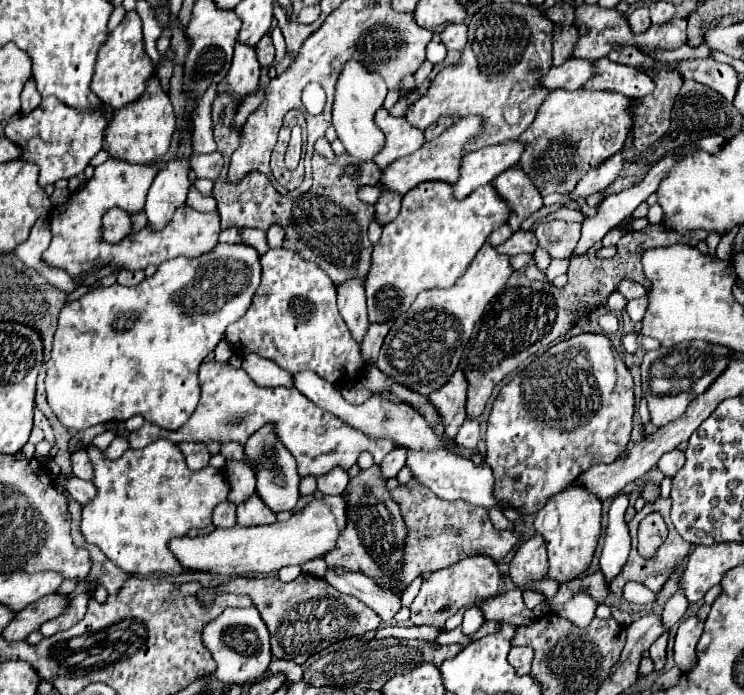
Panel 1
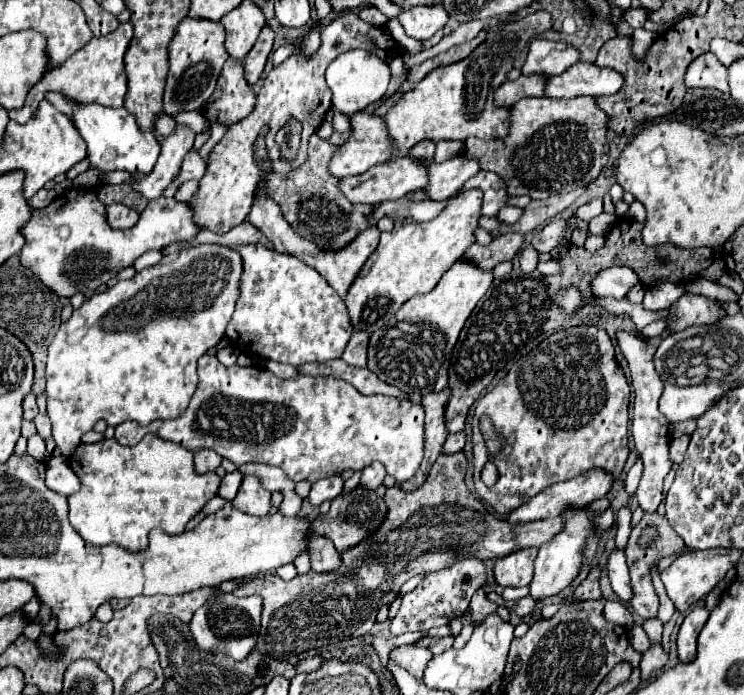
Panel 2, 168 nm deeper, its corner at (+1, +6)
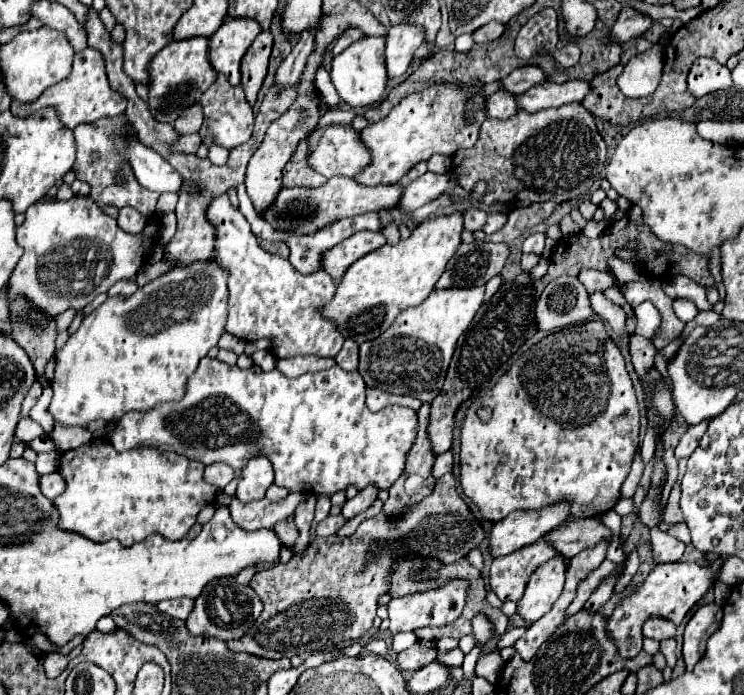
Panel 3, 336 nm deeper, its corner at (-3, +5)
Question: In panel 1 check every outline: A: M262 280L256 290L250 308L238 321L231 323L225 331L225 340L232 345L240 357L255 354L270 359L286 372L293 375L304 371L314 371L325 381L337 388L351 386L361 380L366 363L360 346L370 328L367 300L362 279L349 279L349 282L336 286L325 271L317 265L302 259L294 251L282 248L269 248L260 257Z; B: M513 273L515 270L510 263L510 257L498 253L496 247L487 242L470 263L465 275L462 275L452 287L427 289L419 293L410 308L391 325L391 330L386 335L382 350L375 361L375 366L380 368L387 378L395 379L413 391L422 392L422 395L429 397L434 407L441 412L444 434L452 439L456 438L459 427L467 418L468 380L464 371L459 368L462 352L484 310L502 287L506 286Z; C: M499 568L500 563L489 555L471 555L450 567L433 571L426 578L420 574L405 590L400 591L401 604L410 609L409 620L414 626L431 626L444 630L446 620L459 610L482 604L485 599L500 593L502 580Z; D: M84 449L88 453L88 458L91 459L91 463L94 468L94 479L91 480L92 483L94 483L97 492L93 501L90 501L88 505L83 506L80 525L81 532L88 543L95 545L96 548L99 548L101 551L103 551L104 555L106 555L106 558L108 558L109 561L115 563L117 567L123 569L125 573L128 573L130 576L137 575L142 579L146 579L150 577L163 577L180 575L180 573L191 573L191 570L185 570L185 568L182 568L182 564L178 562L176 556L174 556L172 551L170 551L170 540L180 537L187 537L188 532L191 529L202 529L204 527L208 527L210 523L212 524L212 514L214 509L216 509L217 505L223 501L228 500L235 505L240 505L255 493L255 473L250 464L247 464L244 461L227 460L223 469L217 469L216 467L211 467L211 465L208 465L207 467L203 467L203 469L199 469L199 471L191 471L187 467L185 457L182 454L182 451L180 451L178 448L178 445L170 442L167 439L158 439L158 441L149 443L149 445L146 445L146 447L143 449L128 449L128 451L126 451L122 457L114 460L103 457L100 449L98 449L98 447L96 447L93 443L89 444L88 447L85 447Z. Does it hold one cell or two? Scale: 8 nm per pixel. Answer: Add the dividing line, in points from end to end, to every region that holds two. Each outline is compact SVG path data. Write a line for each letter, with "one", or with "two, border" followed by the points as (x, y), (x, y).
A: two, border (337, 286), (337, 309), (349, 333), (359, 346)
B: two, border (458, 368), (443, 384), (427, 395)
C: two, border (425, 578), (417, 593), (409, 607)
D: two, border (223, 469), (222, 472), (230, 485), (228, 499)

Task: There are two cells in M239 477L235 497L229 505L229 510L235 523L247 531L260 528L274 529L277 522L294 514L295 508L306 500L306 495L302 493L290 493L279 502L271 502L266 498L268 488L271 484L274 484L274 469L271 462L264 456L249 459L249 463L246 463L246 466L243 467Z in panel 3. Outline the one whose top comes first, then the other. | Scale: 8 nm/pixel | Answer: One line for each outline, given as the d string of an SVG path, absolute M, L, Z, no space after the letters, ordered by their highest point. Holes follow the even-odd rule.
M258 456L249 459L239 477L235 497L250 503L266 498L268 488L274 484L274 469L266 457Z
M290 493L279 502L271 502L268 498L263 498L243 503L234 497L229 505L229 510L235 523L247 531L260 528L274 529L277 522L294 514L295 508L305 500L306 495L302 493Z

